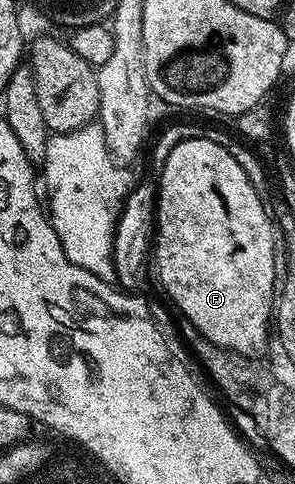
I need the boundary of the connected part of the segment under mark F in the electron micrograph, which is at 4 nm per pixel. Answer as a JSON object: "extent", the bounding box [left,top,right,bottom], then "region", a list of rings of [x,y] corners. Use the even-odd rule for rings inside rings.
{"extent":[154,136,278,359],"region":[[[185,136],[184,141],[178,143],[170,151],[169,157],[162,161],[162,166],[164,166],[164,170],[160,173],[160,189],[158,185],[158,224],[154,229],[154,243],[160,247],[160,268],[154,273],[156,277],[164,276],[166,297],[169,297],[176,304],[177,311],[182,315],[181,318],[196,328],[205,341],[214,343],[233,353],[243,354],[251,359],[263,354],[270,345],[270,326],[274,321],[274,298],[277,296],[276,278],[278,278],[278,272],[275,269],[275,253],[278,250],[278,237],[274,232],[273,218],[263,210],[259,196],[252,186],[252,181],[246,175],[246,171],[242,171],[238,159],[234,159],[227,144],[219,145],[204,136],[200,138]]]}

